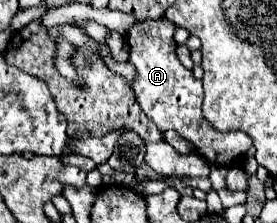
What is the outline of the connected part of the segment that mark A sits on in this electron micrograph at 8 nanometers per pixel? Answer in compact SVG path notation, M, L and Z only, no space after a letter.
M141 21L127 31L129 43L129 61L137 67L137 75L133 81L135 97L145 111L145 115L157 125L159 131L175 129L181 137L185 137L201 157L205 157L211 165L229 167L235 165L237 159L245 157L247 149L253 145L247 133L241 131L217 131L209 121L205 121L201 113L203 105L203 85L193 77L189 69L185 69L175 55L175 39L173 31L177 27L167 21Z

